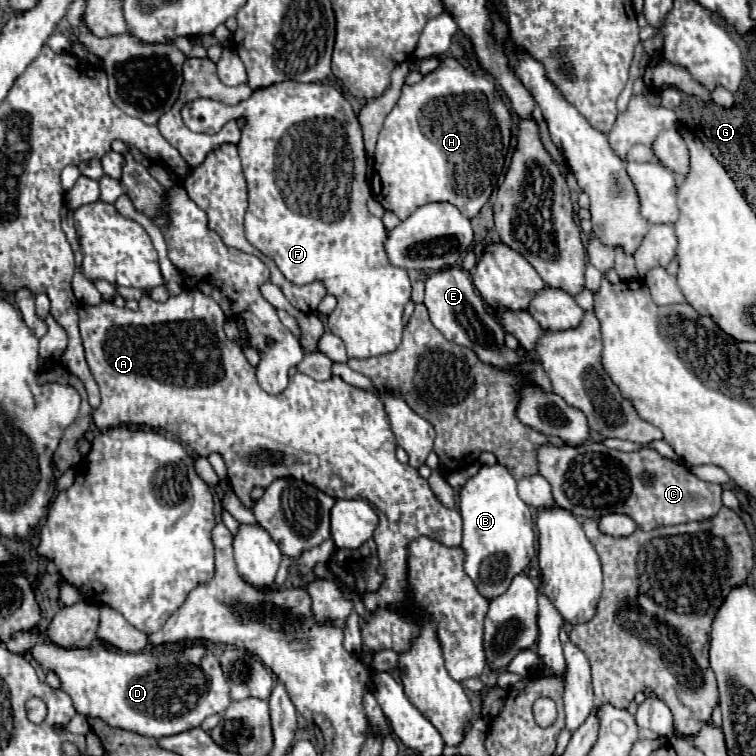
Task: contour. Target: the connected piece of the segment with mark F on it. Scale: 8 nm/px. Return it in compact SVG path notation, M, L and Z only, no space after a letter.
M282 81L276 85L268 85L268 89L256 89L248 99L236 103L236 105L226 105L220 101L212 99L194 99L184 105L182 109L182 119L192 129L198 133L218 133L224 123L230 117L244 117L246 125L242 129L242 139L238 143L238 153L242 161L242 171L246 177L246 187L248 187L248 211L246 211L246 239L266 257L270 257L278 269L284 273L284 277L296 285L304 285L304 279L322 279L328 293L332 293L338 299L336 309L330 313L328 327L334 335L338 335L348 351L348 357L354 359L368 359L376 355L386 355L392 353L400 341L402 341L402 309L410 301L410 279L404 269L396 269L394 265L388 265L388 255L384 249L384 241L388 237L382 221L378 217L372 217L366 209L366 201L370 197L370 189L366 185L366 155L364 155L364 143L362 143L362 129L358 123L358 117L350 105L350 101L334 87L334 85L322 85L322 83L298 83L298 81Z

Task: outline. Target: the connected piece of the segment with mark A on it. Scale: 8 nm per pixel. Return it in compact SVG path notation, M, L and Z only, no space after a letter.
M186 289L164 303L156 303L146 295L138 305L138 311L132 311L128 307L120 309L110 301L102 301L100 305L82 305L78 309L86 361L102 395L100 407L92 413L94 425L100 431L118 425L148 425L174 433L200 457L220 453L228 465L228 479L234 493L246 509L252 509L254 503L250 499L250 491L256 485L266 487L278 477L294 477L304 479L306 483L316 483L320 491L334 499L366 499L378 511L380 519L374 541L378 545L380 569L386 575L386 581L380 591L362 595L362 603L370 615L376 613L376 609L398 609L412 615L420 625L420 635L412 639L406 651L398 653L398 673L404 693L408 701L412 701L412 705L422 711L422 715L440 733L444 733L446 745L458 745L472 717L472 705L464 687L454 681L444 667L436 621L422 615L412 601L412 589L408 585L408 545L416 537L426 535L446 547L458 547L462 539L462 519L458 509L448 509L438 501L428 481L418 475L418 469L402 465L396 459L396 439L390 431L382 401L368 391L344 383L340 377L314 381L304 373L290 377L288 387L280 395L268 395L258 385L256 373L248 365L242 347L224 335L222 323L226 315L222 307L198 289Z

